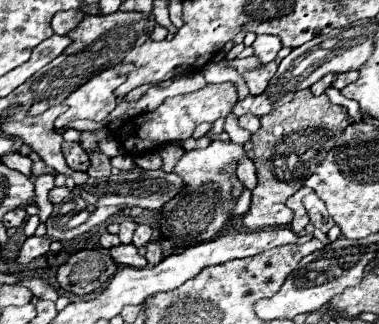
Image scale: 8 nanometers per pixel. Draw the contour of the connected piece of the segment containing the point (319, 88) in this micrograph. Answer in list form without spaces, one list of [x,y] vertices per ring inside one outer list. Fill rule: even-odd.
[[[336,74],[324,76],[324,78],[322,78],[322,80],[318,80],[316,84],[312,84],[312,88],[310,88],[310,90],[312,90],[312,94],[314,94],[314,96],[324,94],[324,92],[326,92],[326,90],[332,86],[332,82],[334,82],[334,80],[336,80]]]

